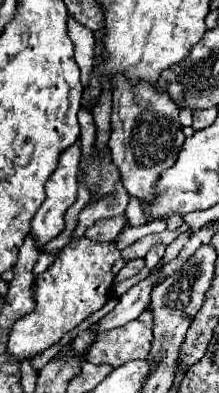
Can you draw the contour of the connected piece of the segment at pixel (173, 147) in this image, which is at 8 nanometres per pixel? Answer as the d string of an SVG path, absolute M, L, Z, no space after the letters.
M116 76L112 100L112 136L108 146L112 152L112 162L120 170L124 188L130 196L140 200L144 212L148 212L152 200L156 200L156 180L176 162L182 144L184 134L178 120L178 106L172 102L172 98L148 88L148 84L128 84L124 76Z

